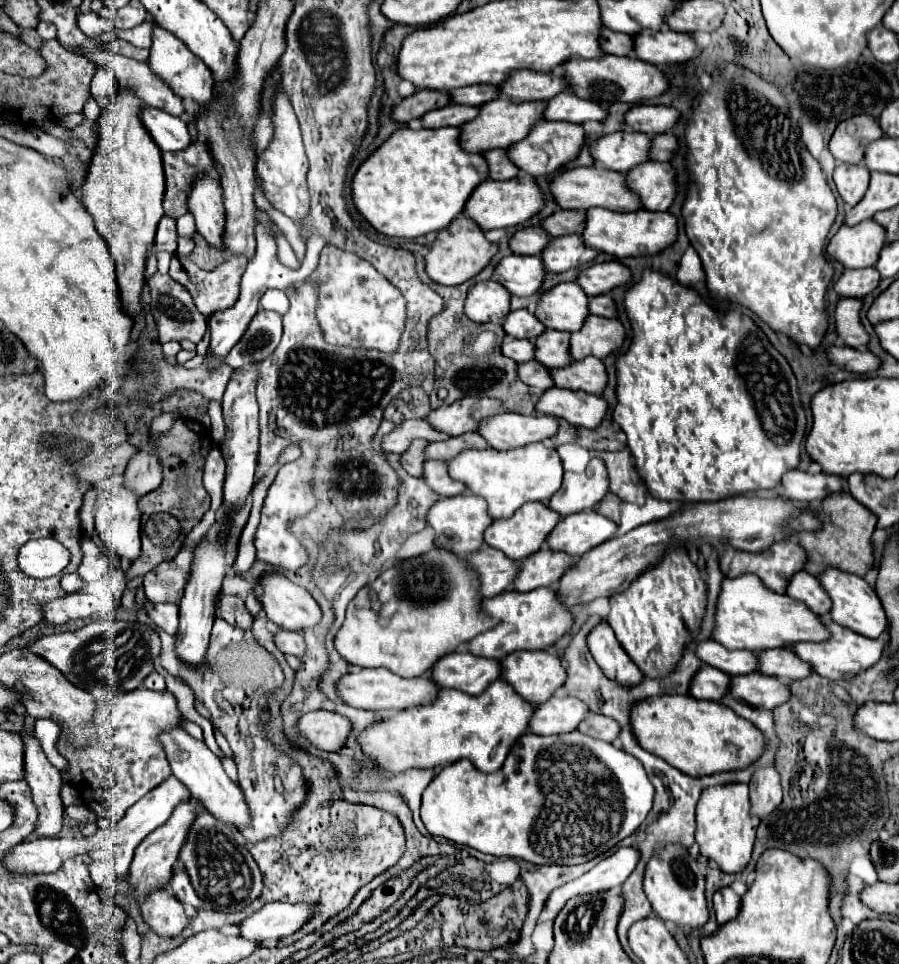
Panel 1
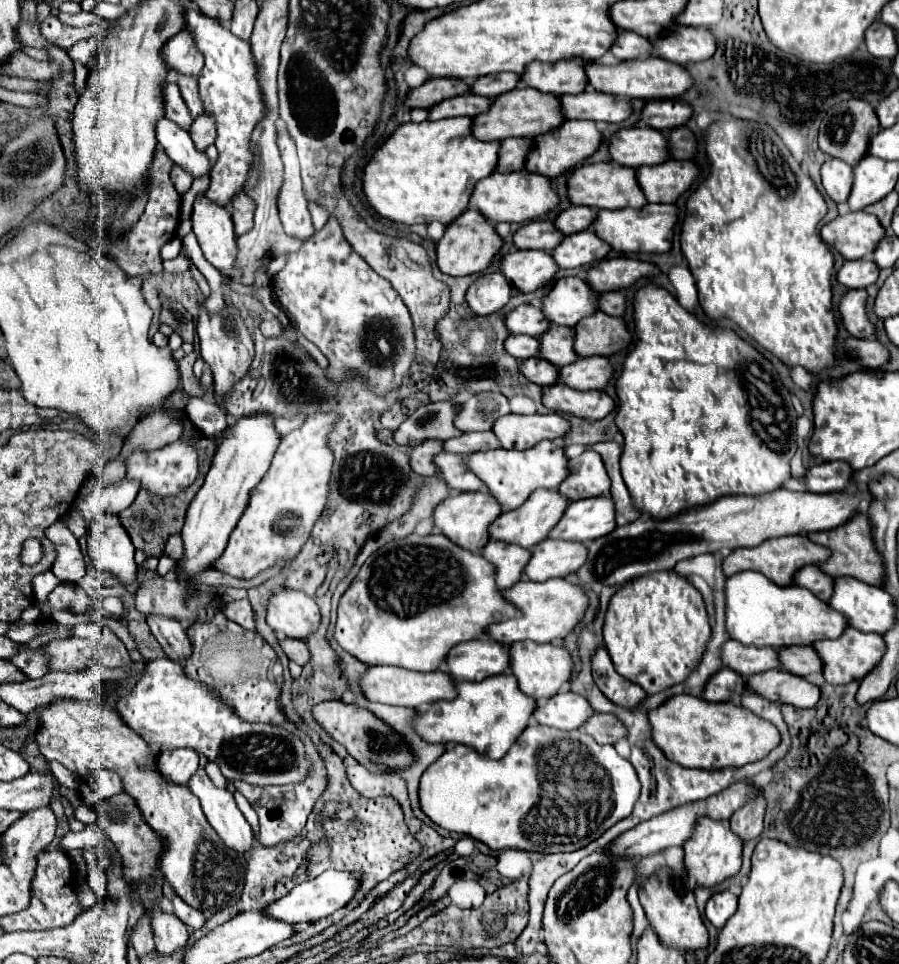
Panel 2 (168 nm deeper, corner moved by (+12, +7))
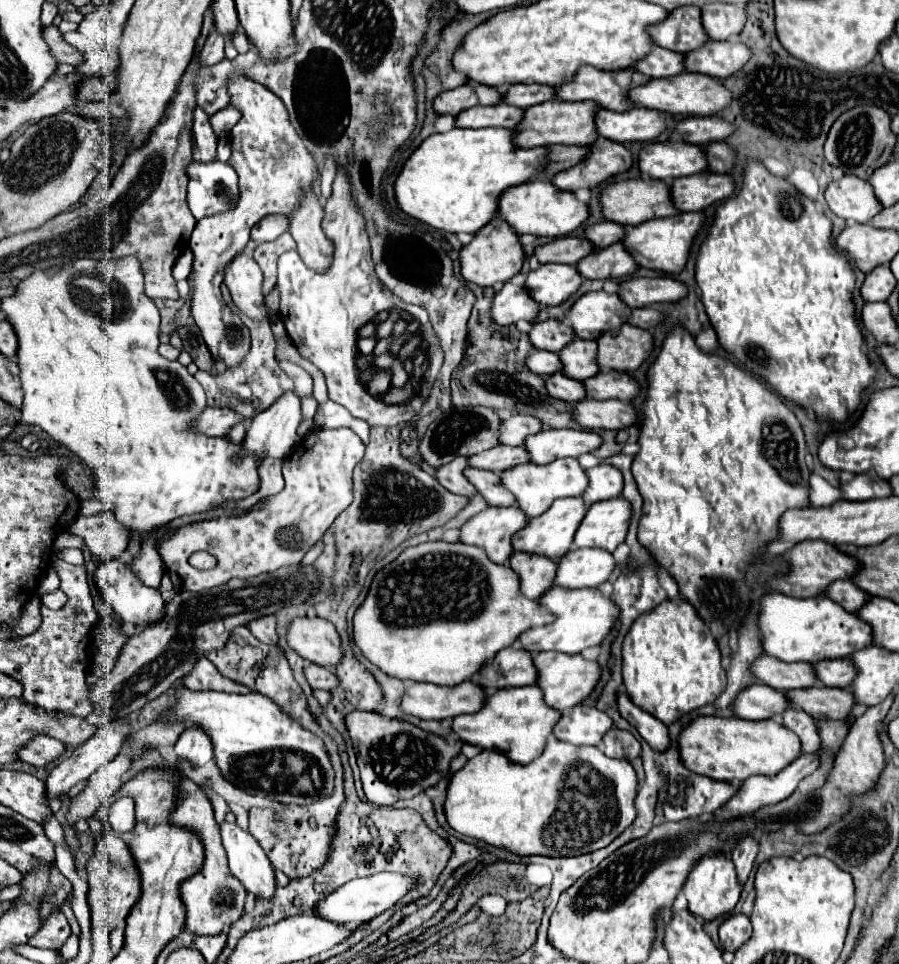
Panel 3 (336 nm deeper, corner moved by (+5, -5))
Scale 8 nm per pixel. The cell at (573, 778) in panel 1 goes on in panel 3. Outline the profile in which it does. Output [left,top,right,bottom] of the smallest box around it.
[445,735,637,857]

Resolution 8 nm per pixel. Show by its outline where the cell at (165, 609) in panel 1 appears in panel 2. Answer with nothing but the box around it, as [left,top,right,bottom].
[148,615,192,661]

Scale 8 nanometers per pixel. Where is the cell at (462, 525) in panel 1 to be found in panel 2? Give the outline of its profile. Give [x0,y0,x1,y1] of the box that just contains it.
[434,491,502,553]

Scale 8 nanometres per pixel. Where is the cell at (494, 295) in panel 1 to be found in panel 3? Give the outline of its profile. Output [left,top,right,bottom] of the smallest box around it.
[491,283,539,325]

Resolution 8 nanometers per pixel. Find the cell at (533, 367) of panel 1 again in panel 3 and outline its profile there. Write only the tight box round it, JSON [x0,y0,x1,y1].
[543,373,585,403]

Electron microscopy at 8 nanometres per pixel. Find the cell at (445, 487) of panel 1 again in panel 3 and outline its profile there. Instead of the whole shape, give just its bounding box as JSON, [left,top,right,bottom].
[465,467,515,507]

